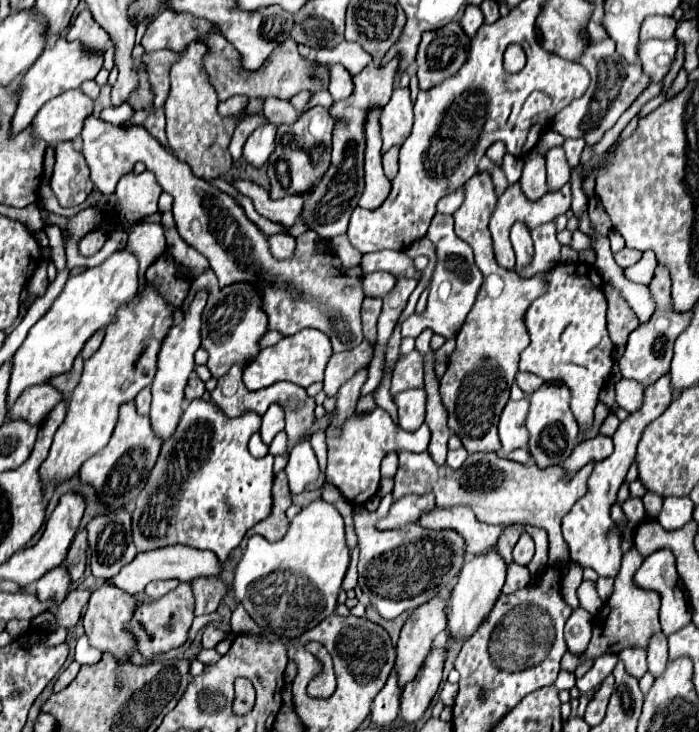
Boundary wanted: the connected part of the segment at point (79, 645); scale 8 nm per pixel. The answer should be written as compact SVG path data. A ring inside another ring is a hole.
M82 635L76 643L76 662L78 664L96 664L102 658L102 652L90 646L88 637Z

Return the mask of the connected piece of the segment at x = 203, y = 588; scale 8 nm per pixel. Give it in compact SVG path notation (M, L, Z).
M196 578L196 580L192 580L192 588L194 588L194 596L196 596L198 616L216 612L218 604L226 592L226 586L218 578Z

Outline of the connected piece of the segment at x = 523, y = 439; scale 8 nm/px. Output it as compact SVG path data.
M522 398L518 402L510 400L506 404L498 422L502 452L512 452L516 448L528 446L528 430L524 428L526 416L528 416L528 398Z

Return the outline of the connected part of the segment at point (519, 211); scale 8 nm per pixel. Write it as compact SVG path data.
M514 182L506 188L506 192L500 196L498 206L490 218L490 232L492 232L492 240L494 240L494 252L496 252L496 260L504 266L504 268L514 268L514 252L512 252L512 244L510 244L510 228L516 220L524 222L530 230L538 228L546 222L550 222L552 218L565 214L570 208L570 184L566 184L562 190L556 192L546 192L542 198L538 200L528 200L526 194L520 188L520 182Z

